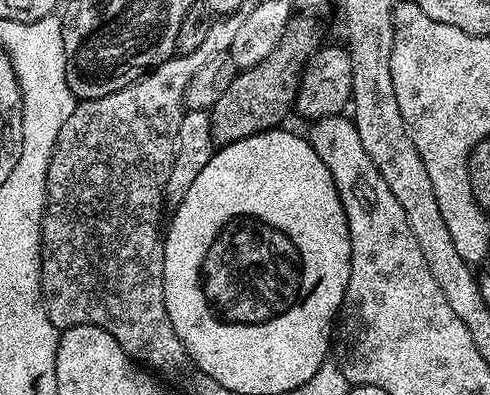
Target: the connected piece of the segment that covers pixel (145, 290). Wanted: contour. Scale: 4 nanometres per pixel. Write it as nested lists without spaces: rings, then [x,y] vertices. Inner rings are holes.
[[[220,16],[215,19],[210,28],[210,33],[205,36],[202,45],[198,48],[198,52],[190,52],[189,54],[182,54],[173,56],[165,60],[162,64],[158,64],[154,69],[149,70],[147,74],[140,77],[137,82],[132,82],[126,88],[122,88],[118,92],[110,92],[110,96],[102,96],[101,98],[89,98],[81,101],[75,108],[70,116],[70,120],[66,120],[66,124],[62,124],[62,132],[58,132],[58,140],[54,144],[54,152],[52,159],[48,165],[48,202],[44,206],[44,218],[40,222],[40,292],[44,295],[45,310],[50,316],[50,321],[61,332],[75,325],[96,325],[98,328],[105,329],[110,332],[110,336],[114,336],[114,340],[118,340],[118,344],[128,353],[128,357],[133,362],[139,364],[144,368],[151,368],[156,370],[176,370],[183,362],[189,361],[188,351],[184,349],[182,340],[178,340],[178,332],[174,332],[174,324],[170,324],[170,316],[166,312],[166,296],[164,295],[164,244],[162,241],[162,222],[160,226],[160,217],[163,216],[164,210],[166,211],[166,184],[170,176],[170,168],[174,164],[174,156],[176,155],[176,141],[178,140],[178,124],[182,124],[182,116],[186,109],[184,104],[184,93],[190,84],[190,80],[194,80],[194,72],[198,72],[198,68],[202,68],[202,64],[206,64],[206,60],[214,60],[214,56],[219,54],[229,53],[234,44],[234,36],[238,33],[238,24],[240,18],[236,16]]]

